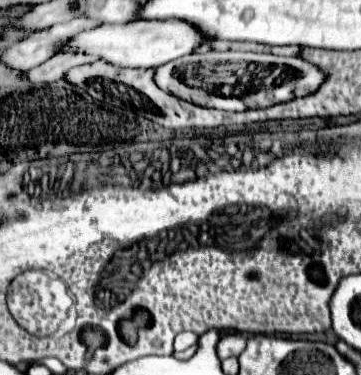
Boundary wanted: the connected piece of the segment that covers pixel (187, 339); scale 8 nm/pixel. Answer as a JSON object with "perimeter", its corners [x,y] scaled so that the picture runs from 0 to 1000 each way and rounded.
{"perimeter":[[[507,883],[507,888],[496,888],[490,899],[485,899],[485,936],[512,936],[518,925],[529,925],[529,920],[540,920],[546,915],[546,904],[551,904],[551,893],[540,893],[540,888],[529,888],[529,883]]]}

